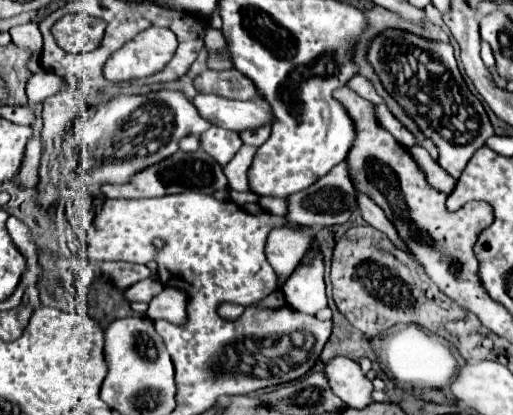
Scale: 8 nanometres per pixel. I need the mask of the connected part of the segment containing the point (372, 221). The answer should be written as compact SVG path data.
M362 194L358 196L356 206L358 206L358 212L362 214L362 218L364 218L370 226L378 228L380 232L386 232L386 234L390 236L390 240L394 240L394 244L398 244L398 246L402 248L402 240L398 240L398 234L394 232L394 226L390 224L390 220L384 216L382 208L378 208L368 196L362 196Z

